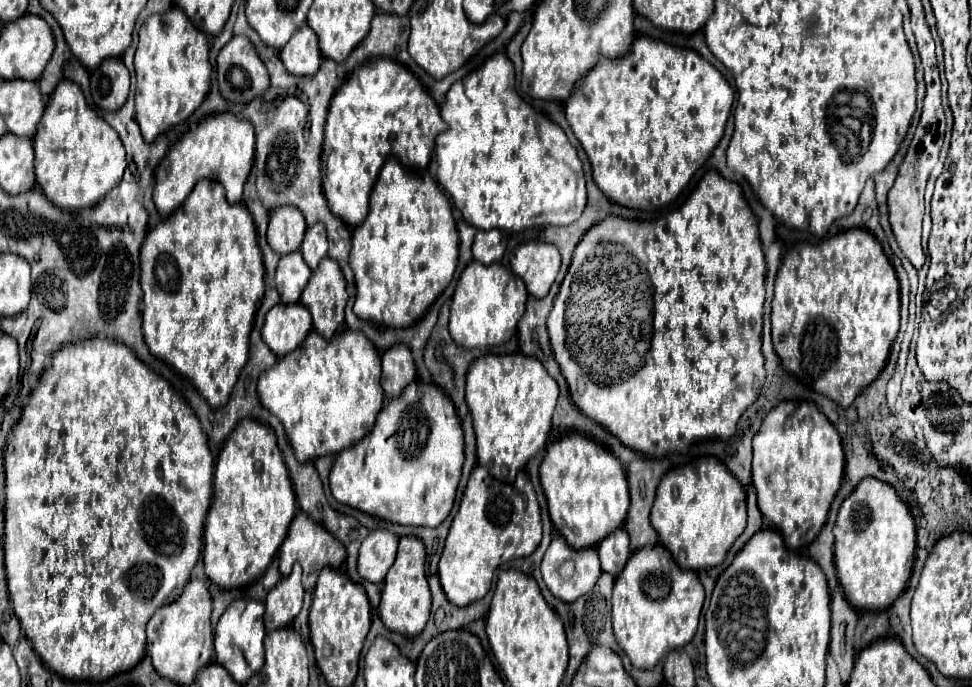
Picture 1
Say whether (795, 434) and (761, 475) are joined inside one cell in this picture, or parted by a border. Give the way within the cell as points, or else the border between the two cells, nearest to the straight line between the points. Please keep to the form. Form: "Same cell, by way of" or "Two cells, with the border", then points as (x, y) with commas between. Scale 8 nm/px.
Same cell, by way of (781, 457)

